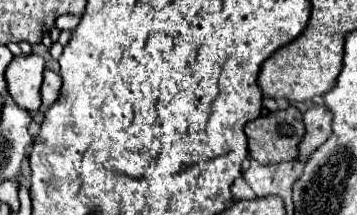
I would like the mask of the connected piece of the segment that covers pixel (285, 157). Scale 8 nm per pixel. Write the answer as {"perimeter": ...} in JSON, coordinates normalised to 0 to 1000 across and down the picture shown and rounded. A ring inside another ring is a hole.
{"perimeter":[[[807,498],[796,516],[768,516],[739,544],[723,544],[683,591],[689,637],[695,637],[695,702],[700,730],[734,767],[756,758],[784,758],[784,749],[824,749],[835,712],[835,656],[852,628],[852,572],[846,572],[846,526],[829,498]]]}

